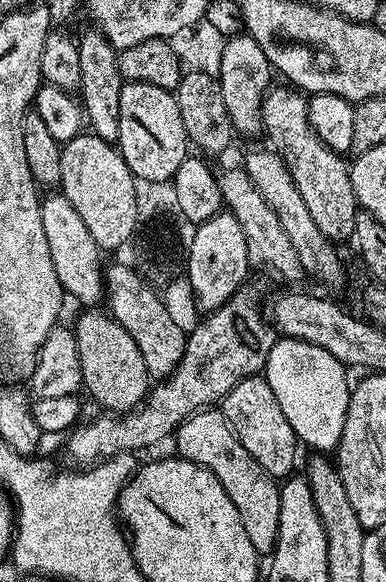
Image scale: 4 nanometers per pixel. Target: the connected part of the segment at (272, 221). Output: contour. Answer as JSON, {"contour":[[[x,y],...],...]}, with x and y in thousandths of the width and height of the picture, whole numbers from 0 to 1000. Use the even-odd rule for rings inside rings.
{"contour":[[[614,285],[596,296],[562,296],[567,333],[575,352],[630,388],[630,409],[640,409],[640,443],[645,459],[658,469],[689,467],[718,481],[731,481],[738,491],[769,491],[780,479],[795,474],[790,460],[775,450],[775,436],[764,436],[764,423],[754,423],[754,409],[744,409],[744,395],[723,381],[712,361],[692,354],[692,340],[661,326],[661,313],[635,297],[632,287]]]}

